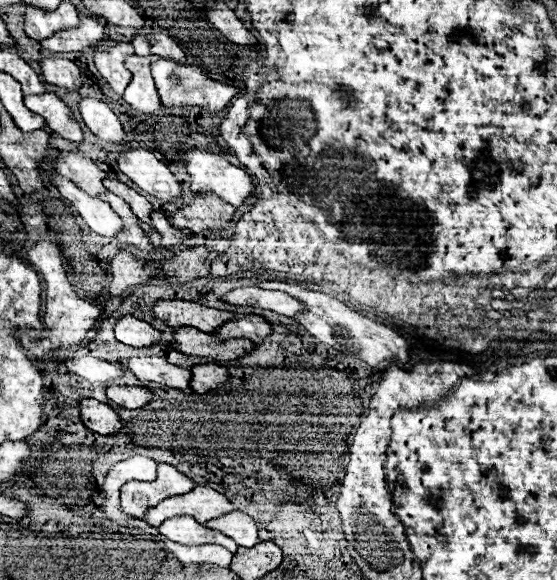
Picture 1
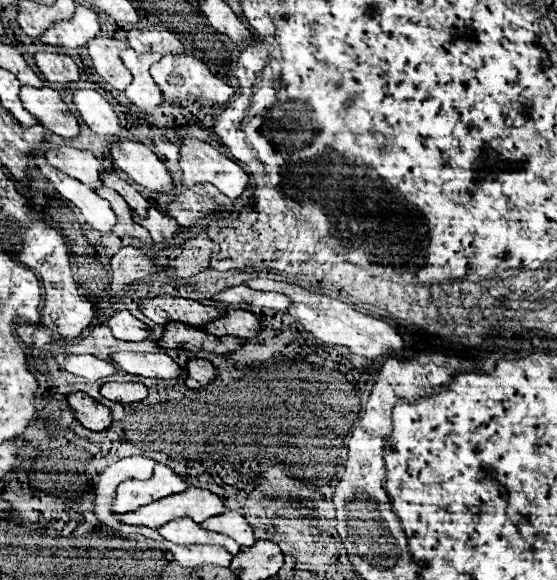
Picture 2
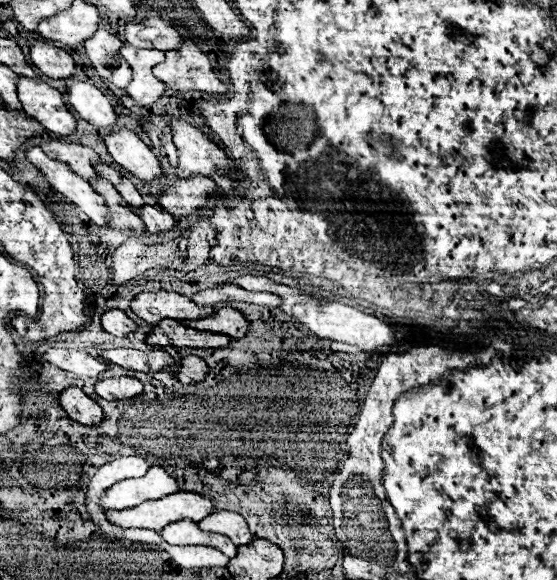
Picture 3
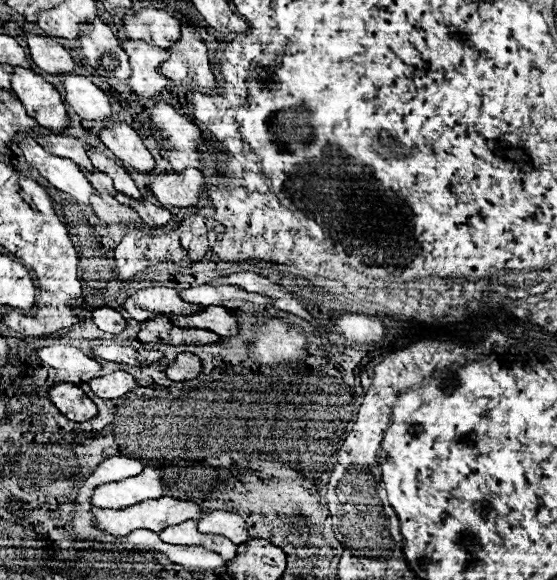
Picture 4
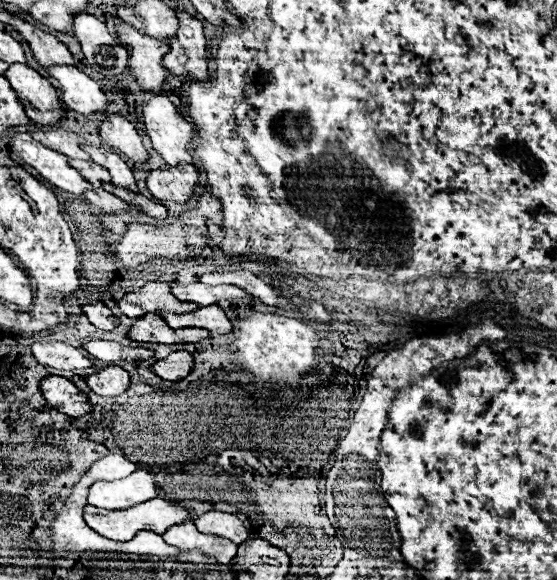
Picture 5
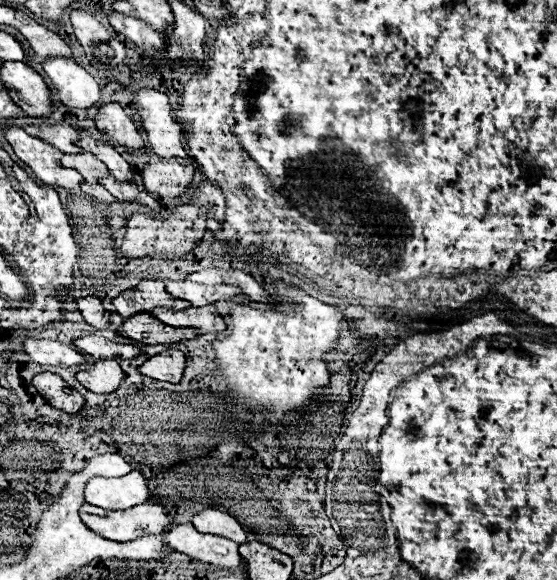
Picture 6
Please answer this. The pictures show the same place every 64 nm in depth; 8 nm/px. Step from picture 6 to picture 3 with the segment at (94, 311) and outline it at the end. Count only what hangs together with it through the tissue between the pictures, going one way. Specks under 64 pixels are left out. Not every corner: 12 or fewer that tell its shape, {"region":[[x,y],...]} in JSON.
{"region":[[110,308],[100,316],[100,324],[112,336],[136,332],[122,310]]}

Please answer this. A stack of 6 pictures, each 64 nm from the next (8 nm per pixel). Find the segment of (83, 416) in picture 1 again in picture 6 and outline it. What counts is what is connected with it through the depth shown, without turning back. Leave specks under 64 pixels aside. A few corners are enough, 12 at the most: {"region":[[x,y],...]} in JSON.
{"region":[[52,372],[36,374],[32,386],[52,408],[74,414],[84,398]]}

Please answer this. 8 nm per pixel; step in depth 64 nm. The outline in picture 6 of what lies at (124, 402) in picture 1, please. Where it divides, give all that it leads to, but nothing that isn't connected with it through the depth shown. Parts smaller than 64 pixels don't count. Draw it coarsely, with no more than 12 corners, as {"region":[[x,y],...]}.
{"region":[[98,360],[76,380],[96,394],[114,392],[122,380],[116,360]]}

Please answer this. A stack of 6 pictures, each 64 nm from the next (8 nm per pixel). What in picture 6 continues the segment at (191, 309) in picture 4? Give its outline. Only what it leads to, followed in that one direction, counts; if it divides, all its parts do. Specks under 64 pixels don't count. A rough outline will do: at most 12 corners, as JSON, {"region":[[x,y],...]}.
{"region":[[140,280],[112,300],[124,318],[156,306],[186,310],[190,304],[164,290],[162,280]]}

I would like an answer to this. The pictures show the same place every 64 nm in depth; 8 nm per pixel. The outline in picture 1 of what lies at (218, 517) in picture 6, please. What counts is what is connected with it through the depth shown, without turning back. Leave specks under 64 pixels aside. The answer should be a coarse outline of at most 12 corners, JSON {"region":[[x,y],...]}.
{"region":[[238,510],[208,520],[204,526],[252,548],[258,528]]}

